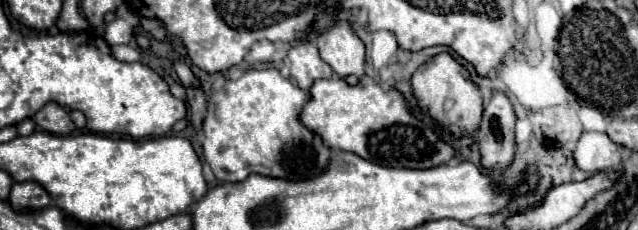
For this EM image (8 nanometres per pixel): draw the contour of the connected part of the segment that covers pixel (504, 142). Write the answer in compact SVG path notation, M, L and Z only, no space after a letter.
M495 92L479 126L479 152L483 168L507 168L515 152L515 114L505 94Z

